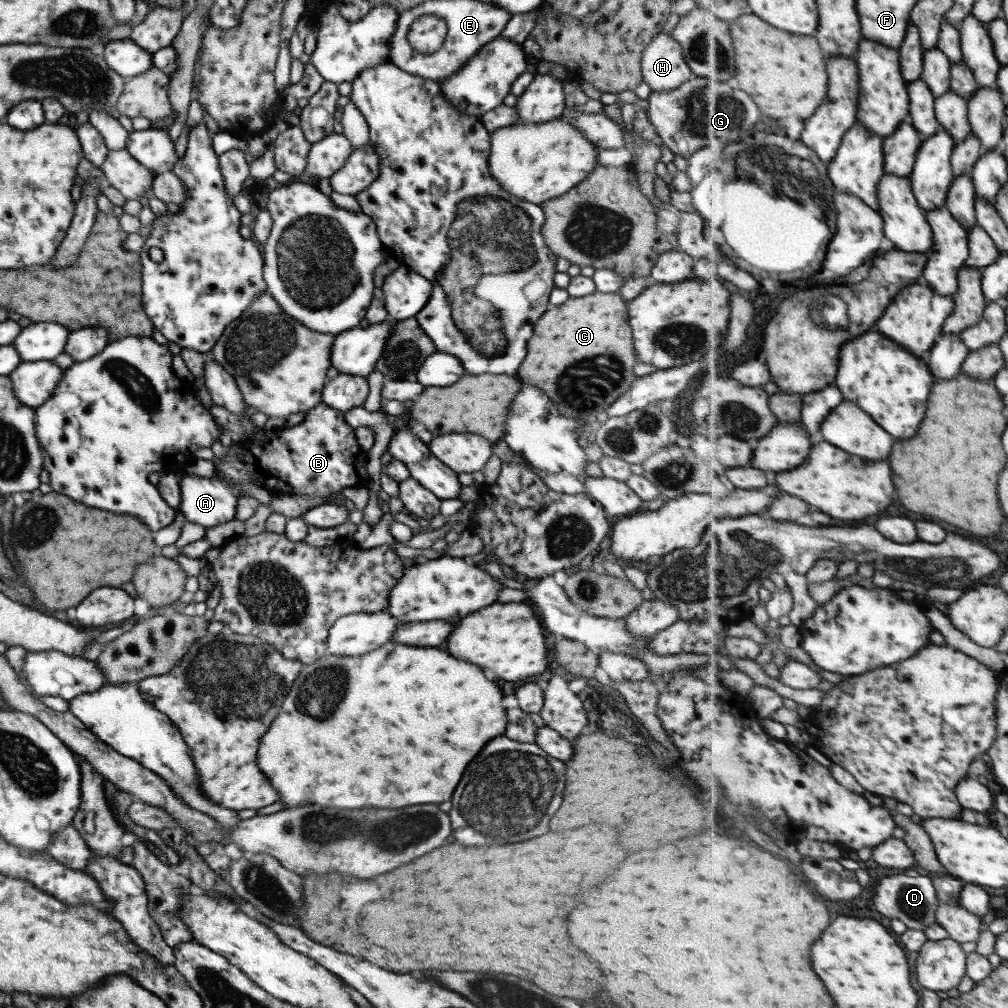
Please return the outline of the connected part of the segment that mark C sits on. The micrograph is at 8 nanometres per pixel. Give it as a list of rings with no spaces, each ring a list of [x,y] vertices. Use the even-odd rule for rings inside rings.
[[[587,294],[581,298],[569,298],[565,304],[553,306],[537,322],[535,332],[527,340],[527,354],[519,366],[517,376],[531,386],[543,390],[552,408],[565,418],[587,418],[606,410],[609,404],[623,394],[631,380],[631,368],[635,364],[635,354],[631,346],[631,330],[627,326],[625,302],[617,294]]]

